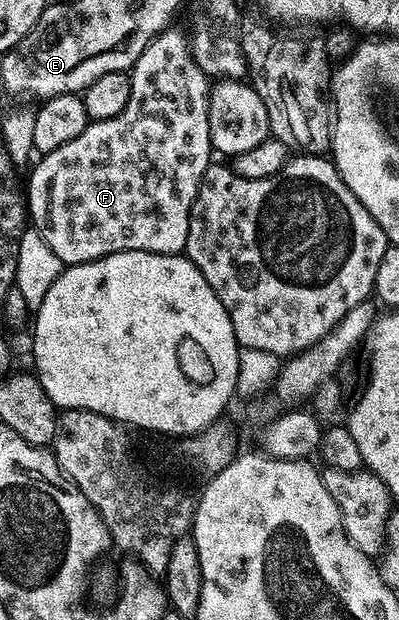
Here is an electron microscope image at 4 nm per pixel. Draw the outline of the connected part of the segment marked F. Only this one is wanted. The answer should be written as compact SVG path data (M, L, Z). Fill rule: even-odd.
M167 28L161 31L144 51L138 56L136 65L130 74L132 91L129 102L120 114L110 119L100 121L89 121L85 128L74 140L62 144L54 152L43 155L40 163L32 170L32 179L26 182L26 210L29 215L36 218L44 218L38 223L40 235L46 239L52 254L57 263L76 266L80 262L88 262L88 248L96 248L96 252L102 252L102 258L126 252L127 250L145 250L155 254L179 254L188 244L188 218L192 215L192 205L196 203L196 193L200 190L200 181L210 165L213 157L212 141L210 140L210 124L208 123L208 99L210 97L210 78L200 69L200 65L192 59L190 42L187 37L174 31L174 28Z

